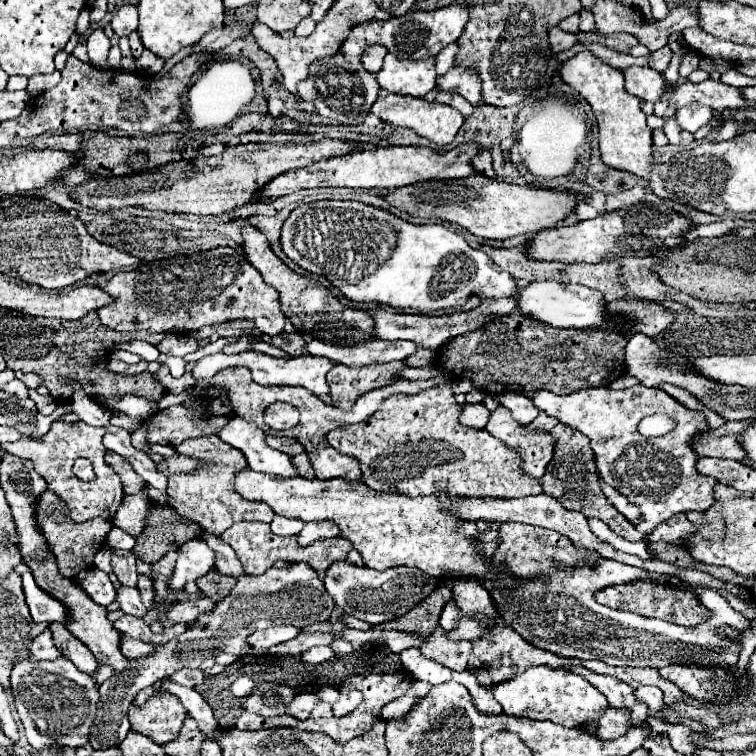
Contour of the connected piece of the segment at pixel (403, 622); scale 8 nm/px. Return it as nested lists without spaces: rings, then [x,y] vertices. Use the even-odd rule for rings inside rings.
[[[438,586],[428,598],[424,598],[424,602],[414,606],[408,614],[376,628],[398,630],[398,632],[418,632],[418,634],[422,634],[422,630],[432,632],[438,626],[440,610],[444,610],[444,602],[448,602],[448,598],[452,598],[452,590],[448,586]]]

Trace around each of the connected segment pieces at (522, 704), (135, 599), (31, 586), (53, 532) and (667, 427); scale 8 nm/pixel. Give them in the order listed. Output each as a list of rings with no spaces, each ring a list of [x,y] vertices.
[[[530,666],[518,678],[502,682],[492,688],[494,698],[504,708],[504,714],[516,718],[532,718],[532,720],[550,720],[554,724],[566,728],[578,728],[586,720],[598,720],[606,708],[606,696],[600,694],[590,682],[582,676],[570,672],[554,672],[552,668]]]
[[[120,584],[120,588],[116,590],[116,602],[120,604],[120,610],[126,614],[134,614],[138,618],[142,618],[146,614],[138,588],[128,588],[128,586]]]
[[[32,572],[22,574],[22,586],[26,592],[26,602],[30,608],[30,616],[34,622],[68,622],[70,614],[66,606],[52,598],[48,592],[40,590],[40,586],[34,582]]]
[[[48,490],[44,494],[40,494],[34,508],[36,508],[36,526],[44,534],[48,548],[52,548],[52,554],[56,556],[56,564],[58,564],[60,574],[66,578],[74,578],[80,570],[92,568],[94,566],[94,562],[92,562],[94,552],[104,546],[104,538],[106,538],[108,530],[112,528],[112,522],[108,522],[104,518],[94,518],[94,520],[76,524],[68,516],[66,504],[54,492],[48,492]]]
[[[654,414],[654,416],[648,416],[640,422],[638,430],[640,434],[644,436],[662,436],[666,432],[672,430],[672,426],[676,426],[676,422],[668,416],[662,416],[662,414]]]

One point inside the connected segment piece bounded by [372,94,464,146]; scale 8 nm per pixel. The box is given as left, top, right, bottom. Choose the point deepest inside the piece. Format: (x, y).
(438, 122)

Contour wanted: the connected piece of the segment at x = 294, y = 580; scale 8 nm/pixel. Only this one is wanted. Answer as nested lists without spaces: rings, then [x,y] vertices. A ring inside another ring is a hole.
[[[304,562],[300,564],[292,564],[286,568],[270,568],[266,574],[262,576],[240,576],[236,586],[232,588],[232,592],[220,600],[218,604],[214,604],[212,614],[200,614],[200,618],[196,618],[196,622],[178,638],[162,644],[156,648],[154,654],[144,656],[144,658],[136,658],[130,660],[128,668],[122,674],[116,674],[112,678],[108,678],[102,686],[100,686],[100,706],[96,712],[96,720],[92,726],[92,734],[90,734],[90,744],[94,750],[104,750],[110,746],[120,746],[120,742],[124,742],[126,734],[130,732],[130,722],[128,722],[128,706],[132,704],[136,692],[140,688],[146,688],[162,678],[168,678],[172,672],[188,666],[188,668],[198,668],[204,660],[208,658],[216,658],[218,654],[226,652],[226,654],[234,654],[234,656],[244,656],[250,652],[248,648],[248,634],[256,632],[256,630],[264,630],[270,626],[298,626],[304,628],[308,624],[314,622],[322,622],[328,620],[330,614],[334,610],[334,602],[330,598],[330,594],[324,590],[323,581],[320,580],[318,574]]]

